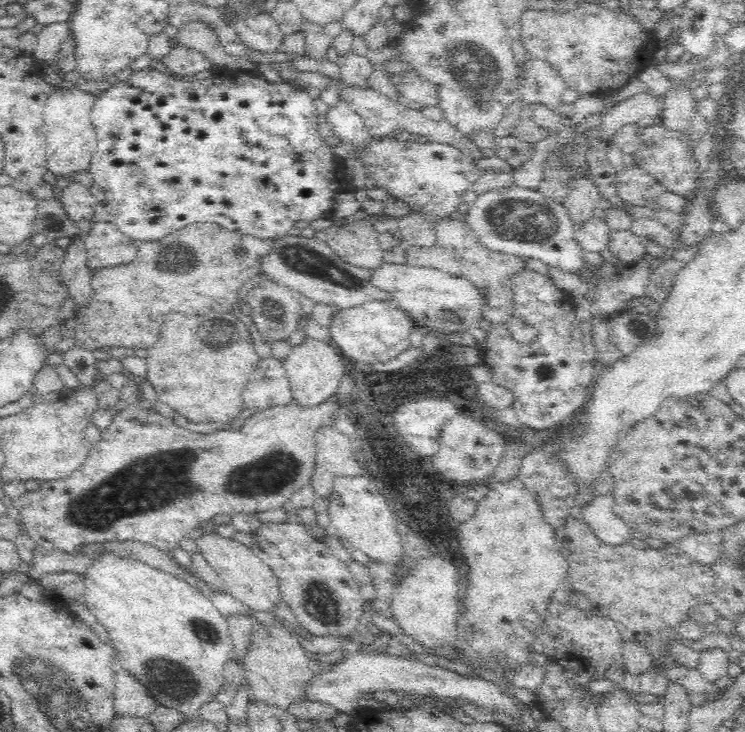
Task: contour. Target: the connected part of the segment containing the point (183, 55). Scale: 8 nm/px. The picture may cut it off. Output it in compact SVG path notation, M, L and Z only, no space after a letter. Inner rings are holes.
M174 45L161 61L173 76L195 76L211 66L200 53L180 45Z

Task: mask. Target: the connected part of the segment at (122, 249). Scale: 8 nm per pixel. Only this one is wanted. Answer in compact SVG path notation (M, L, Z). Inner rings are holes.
M113 221L93 222L84 237L87 248L86 265L92 273L136 258L136 240L124 234Z

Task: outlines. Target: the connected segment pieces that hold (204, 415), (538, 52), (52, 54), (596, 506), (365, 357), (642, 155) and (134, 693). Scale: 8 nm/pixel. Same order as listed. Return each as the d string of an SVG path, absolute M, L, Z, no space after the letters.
M166 316L160 340L152 344L146 358L148 389L157 394L157 399L176 408L194 423L230 422L242 410L242 395L238 390L248 384L260 364L260 356L256 354L252 342L234 342L220 350L204 346L198 334L200 322L200 316Z
M574 1L572 8L562 12L549 8L536 10L527 8L521 14L520 20L522 30L519 38L528 56L543 58L552 66L556 66L560 70L560 78L564 78L564 85L568 86L568 90L572 90L572 94L580 94L580 98L584 98L584 94L592 96L624 87L630 78L635 77L644 67L651 65L652 56L660 48L655 30L644 28L644 25L629 11L620 8L611 10L594 2Z
M68 21L44 25L44 28L36 35L36 46L32 52L32 56L41 65L55 62L60 50L60 44L68 36L70 36Z
M612 495L594 496L581 507L584 521L604 544L618 545L630 542L631 528L613 511Z
M376 299L361 306L337 309L329 330L334 343L340 346L338 350L342 350L346 356L360 362L376 364L376 362L386 362L409 349L411 340L408 334L411 334L413 327L414 321L406 312L390 301Z
M659 124L638 128L636 141L638 148L632 155L637 169L651 174L664 188L685 198L691 197L698 190L698 173L695 172L697 163L690 154L686 137L682 137L678 132L668 131Z
M119 668L116 677L116 694L113 697L116 715L134 714L147 716L156 710L158 698L136 675Z

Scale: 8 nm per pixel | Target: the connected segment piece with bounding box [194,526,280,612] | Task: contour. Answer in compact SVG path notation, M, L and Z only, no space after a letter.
M210 526L206 531L194 540L198 552L206 559L223 582L226 583L227 592L238 599L250 609L256 611L271 610L279 600L276 578L274 578L269 566L253 550L240 542L222 536Z

